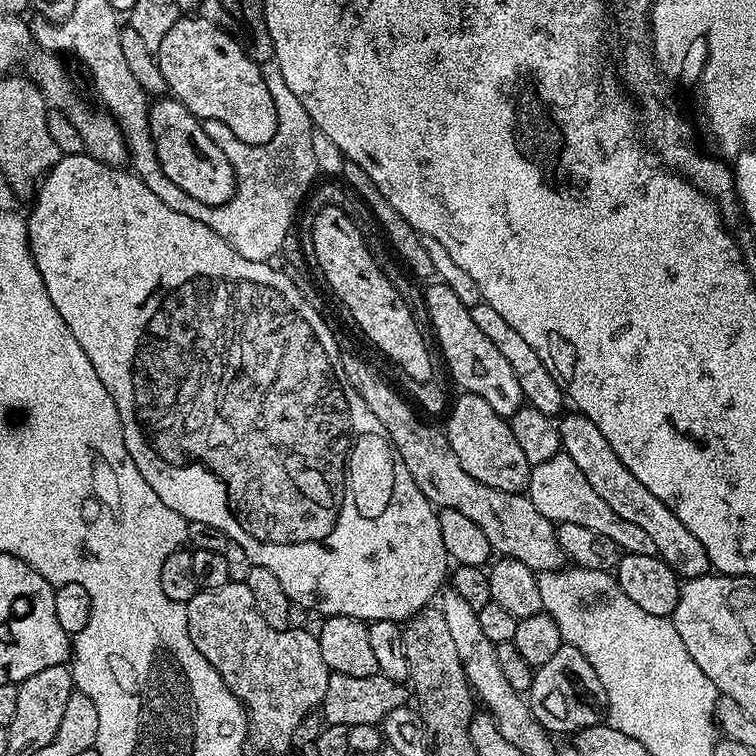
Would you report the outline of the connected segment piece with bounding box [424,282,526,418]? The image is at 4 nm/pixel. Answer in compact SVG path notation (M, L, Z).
M442 282L429 283L425 288L428 289L424 292L424 304L428 307L428 320L432 323L432 332L440 343L440 352L448 363L448 372L456 379L460 390L483 398L494 409L494 414L505 418L510 418L519 408L525 407L522 386L518 386L518 378L514 378L514 370L510 367L510 362L506 362L506 357L498 351L498 346L494 346L494 342L490 342L490 338L486 338L482 330L478 330L471 311L458 299L458 294L454 294L454 290L450 290L450 286Z

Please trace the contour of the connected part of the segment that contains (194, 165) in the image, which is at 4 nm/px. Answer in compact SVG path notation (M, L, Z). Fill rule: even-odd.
M175 98L153 99L148 106L148 118L153 146L166 178L206 206L228 204L236 192L236 175L226 154L206 138L202 121Z

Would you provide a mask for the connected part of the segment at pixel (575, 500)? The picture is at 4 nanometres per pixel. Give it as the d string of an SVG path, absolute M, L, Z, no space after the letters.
M563 451L554 458L547 459L546 462L531 465L526 495L530 502L534 502L538 514L552 521L553 525L586 526L586 530L594 530L594 534L602 534L610 538L610 542L619 546L621 553L656 555L654 541L641 528L634 526L634 522L626 522L626 518L618 518L618 514L614 514L614 510L610 510L610 506L606 506L606 502L598 498L597 492L590 487L590 482L586 482L574 458L570 458Z

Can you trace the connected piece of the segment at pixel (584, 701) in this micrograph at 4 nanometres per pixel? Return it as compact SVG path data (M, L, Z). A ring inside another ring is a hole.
M561 644L558 654L541 668L535 669L532 685L526 694L534 718L549 734L569 732L575 734L605 719L608 699L594 674L594 666L586 662L586 654L569 644Z

